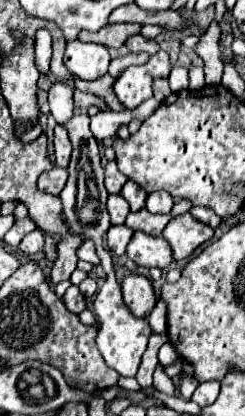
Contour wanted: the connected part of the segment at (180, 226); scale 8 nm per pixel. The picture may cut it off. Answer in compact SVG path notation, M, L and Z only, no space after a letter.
M181 214L171 218L169 226L163 230L163 238L173 248L173 258L183 260L193 254L197 246L213 238L213 228L195 220L191 214Z

